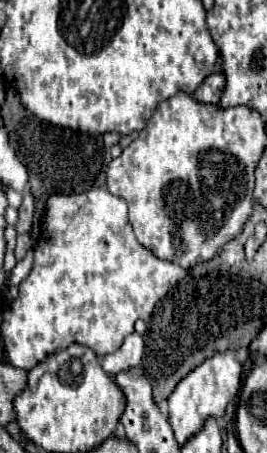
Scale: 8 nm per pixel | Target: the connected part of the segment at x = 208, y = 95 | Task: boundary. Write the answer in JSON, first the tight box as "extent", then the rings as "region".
{"extent":[193,73,225,103],"region":[[[213,73],[201,83],[201,87],[193,93],[193,97],[197,101],[219,103],[219,99],[223,95],[223,89],[225,89],[225,75],[223,73]]]}

